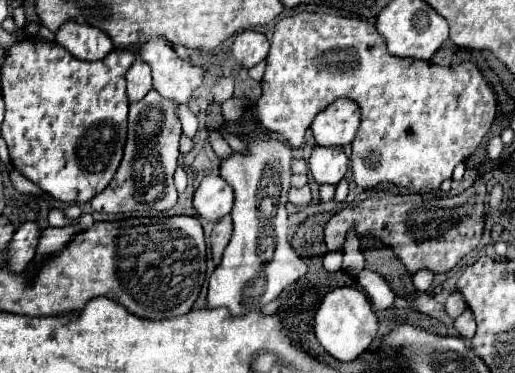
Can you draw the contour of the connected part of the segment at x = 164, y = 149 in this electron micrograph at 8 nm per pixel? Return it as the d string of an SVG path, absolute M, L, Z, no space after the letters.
M149 90L143 100L129 106L129 132L125 154L113 182L91 200L97 212L129 212L129 210L169 210L177 202L173 172L179 158L181 122L177 118L177 102L159 98L157 90Z

